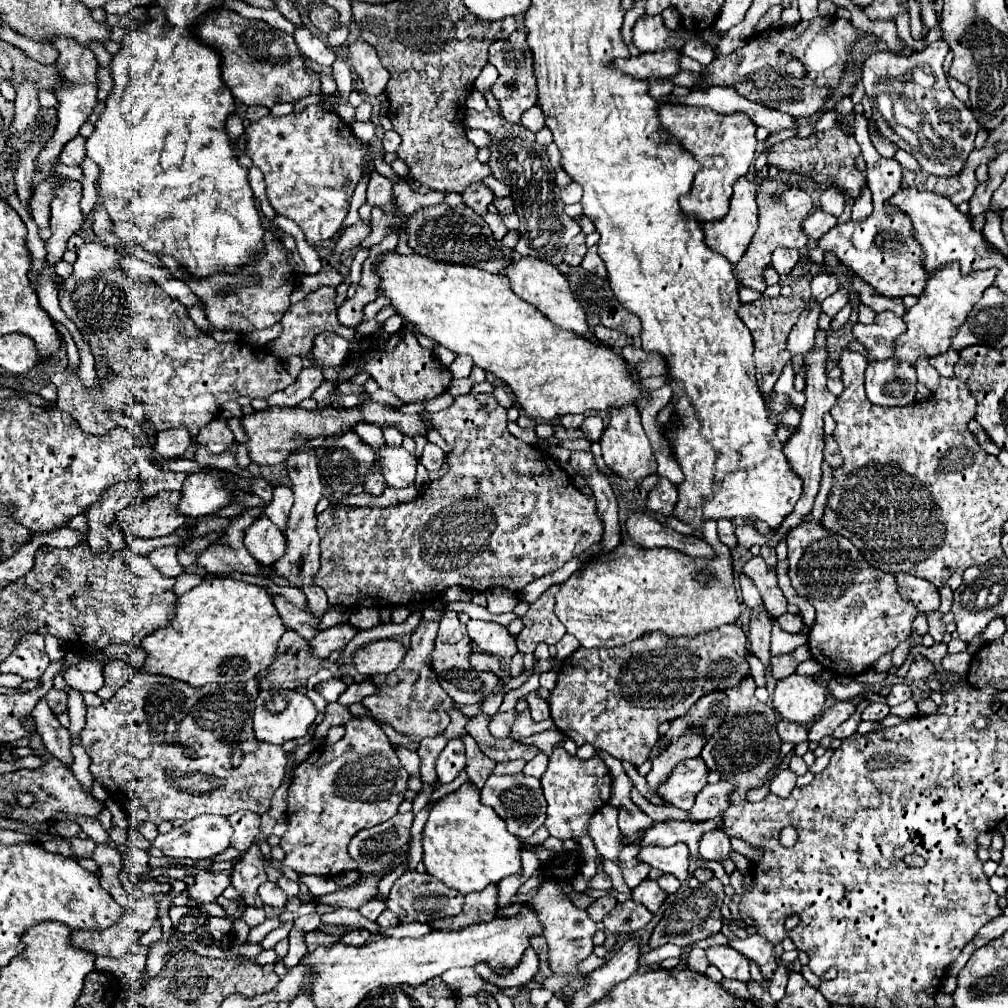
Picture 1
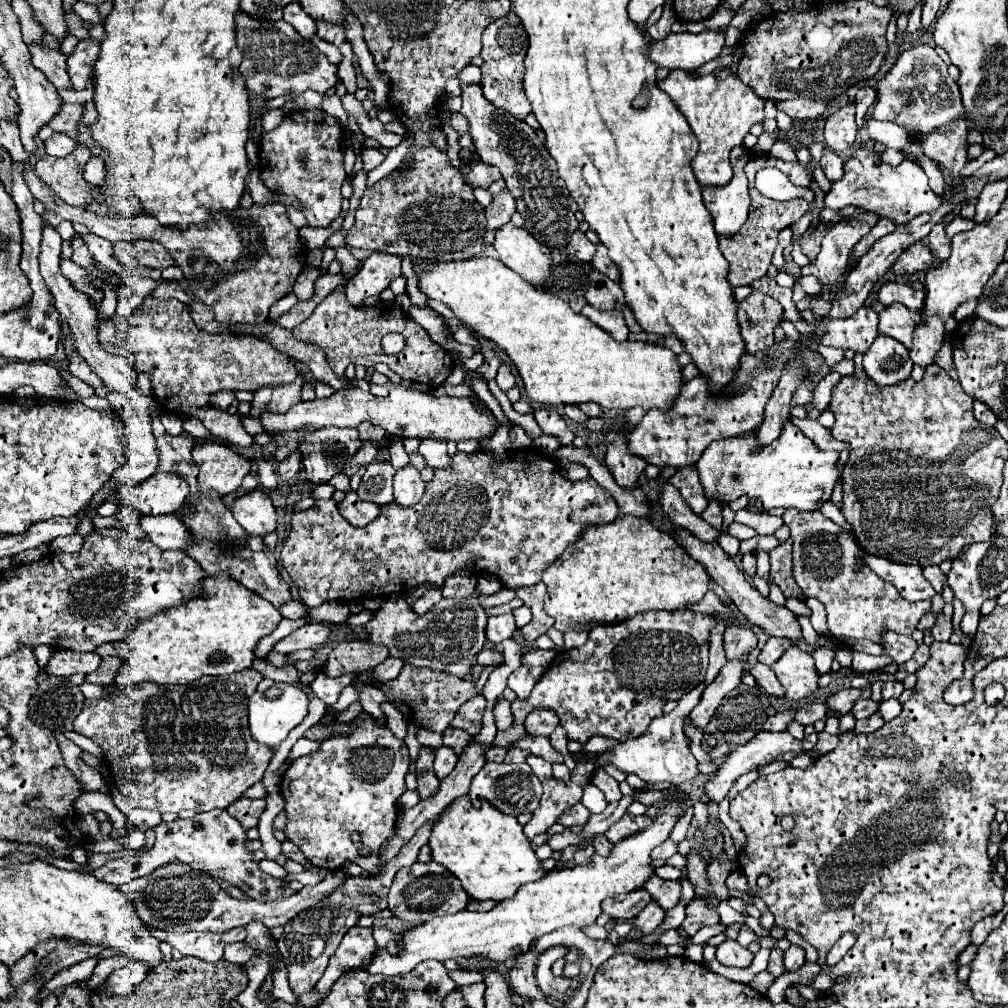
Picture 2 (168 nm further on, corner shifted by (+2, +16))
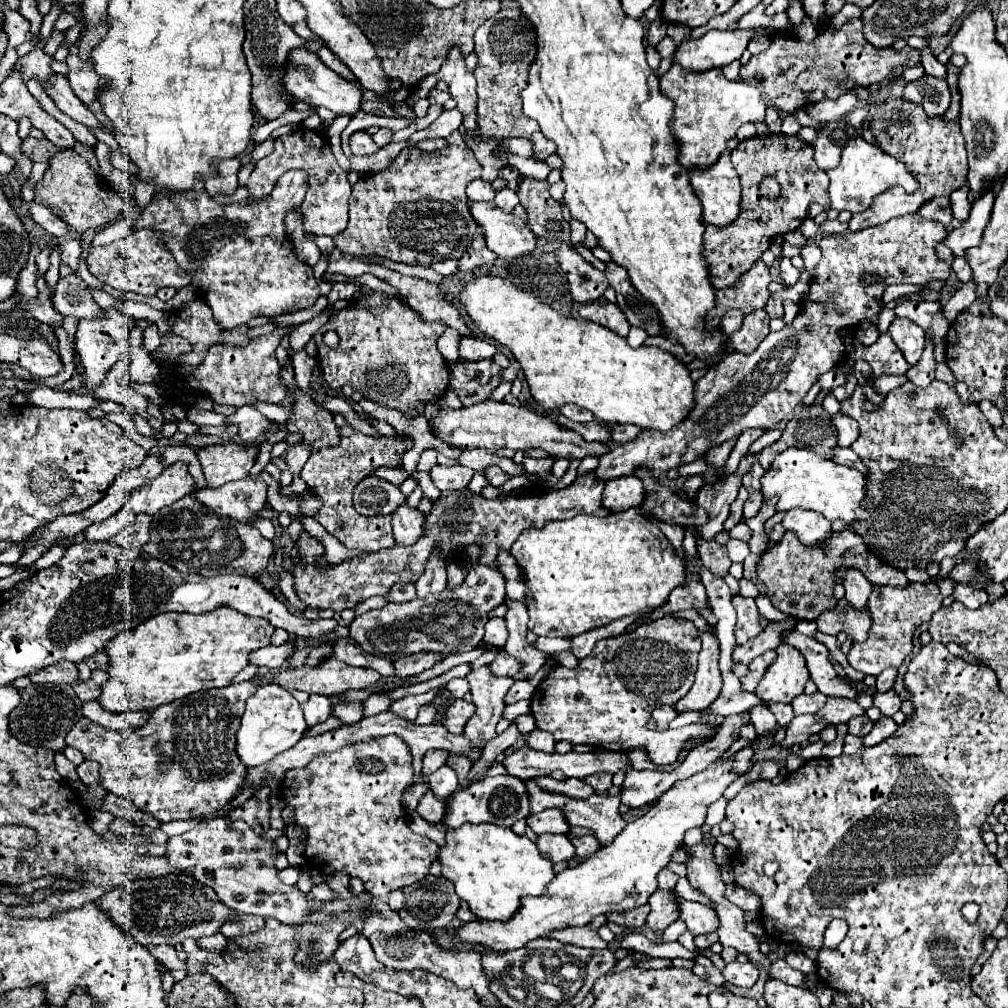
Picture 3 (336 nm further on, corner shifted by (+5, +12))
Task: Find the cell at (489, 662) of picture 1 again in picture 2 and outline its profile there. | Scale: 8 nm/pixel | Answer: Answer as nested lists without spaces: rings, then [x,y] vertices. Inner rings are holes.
[[[485,648],[477,656],[477,664],[481,664],[481,666],[499,666],[499,664],[503,664],[503,654],[495,648]]]

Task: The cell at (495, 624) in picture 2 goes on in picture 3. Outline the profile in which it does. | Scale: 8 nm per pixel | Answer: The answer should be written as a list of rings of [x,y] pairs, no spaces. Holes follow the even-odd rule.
[[[490,618],[486,624],[486,634],[484,642],[494,644],[494,646],[504,646],[508,640],[508,630],[506,630],[506,620],[504,618]]]

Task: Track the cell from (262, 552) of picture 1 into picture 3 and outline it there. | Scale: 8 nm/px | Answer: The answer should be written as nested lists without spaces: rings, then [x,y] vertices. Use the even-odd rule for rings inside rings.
[[[246,478],[220,488],[202,488],[196,492],[196,498],[220,516],[250,524],[258,520],[258,512],[266,508],[266,484],[260,478]]]

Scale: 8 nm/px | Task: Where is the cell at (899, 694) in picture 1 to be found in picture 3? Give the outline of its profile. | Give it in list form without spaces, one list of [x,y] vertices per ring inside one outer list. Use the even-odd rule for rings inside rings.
[[[888,690],[888,692],[884,692],[884,694],[878,692],[878,694],[874,694],[872,698],[874,698],[874,706],[878,706],[884,716],[892,716],[894,712],[900,710],[900,702],[902,702],[902,700],[898,698],[898,694],[896,694],[894,690]]]

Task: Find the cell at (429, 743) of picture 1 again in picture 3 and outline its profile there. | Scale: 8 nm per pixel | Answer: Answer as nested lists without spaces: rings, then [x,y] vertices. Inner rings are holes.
[[[428,788],[426,794],[422,796],[422,800],[418,802],[418,808],[416,810],[430,824],[438,824],[442,820],[442,816],[444,816],[444,800],[436,798],[434,792]]]

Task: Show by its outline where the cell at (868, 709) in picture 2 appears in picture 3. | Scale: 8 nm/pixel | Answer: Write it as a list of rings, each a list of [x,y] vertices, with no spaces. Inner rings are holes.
[[[864,714],[864,716],[854,716],[848,722],[848,732],[856,734],[856,736],[866,736],[872,730],[872,720]]]

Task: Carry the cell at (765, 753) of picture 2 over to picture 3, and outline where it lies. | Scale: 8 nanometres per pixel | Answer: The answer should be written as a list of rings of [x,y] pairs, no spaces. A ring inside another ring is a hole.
[[[804,714],[804,716],[796,716],[790,726],[786,728],[786,738],[782,740],[780,748],[788,750],[794,744],[802,744],[804,740],[808,740],[812,734],[820,732],[822,728],[826,728],[830,722],[826,720],[818,720],[814,714]]]

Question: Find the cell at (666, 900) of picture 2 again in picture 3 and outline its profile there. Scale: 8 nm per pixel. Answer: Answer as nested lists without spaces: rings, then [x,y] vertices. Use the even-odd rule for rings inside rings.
[[[680,896],[676,898],[676,904],[680,908],[680,920],[686,922],[688,930],[694,936],[706,934],[706,932],[718,928],[718,918],[714,916],[714,910],[710,906],[704,906],[700,902],[690,902]]]

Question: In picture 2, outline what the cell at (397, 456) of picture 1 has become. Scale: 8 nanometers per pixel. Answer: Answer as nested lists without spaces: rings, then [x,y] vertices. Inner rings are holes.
[[[413,466],[397,470],[393,478],[393,496],[395,502],[401,506],[413,506],[417,500],[421,500],[425,492],[425,482],[421,480],[419,472]]]

